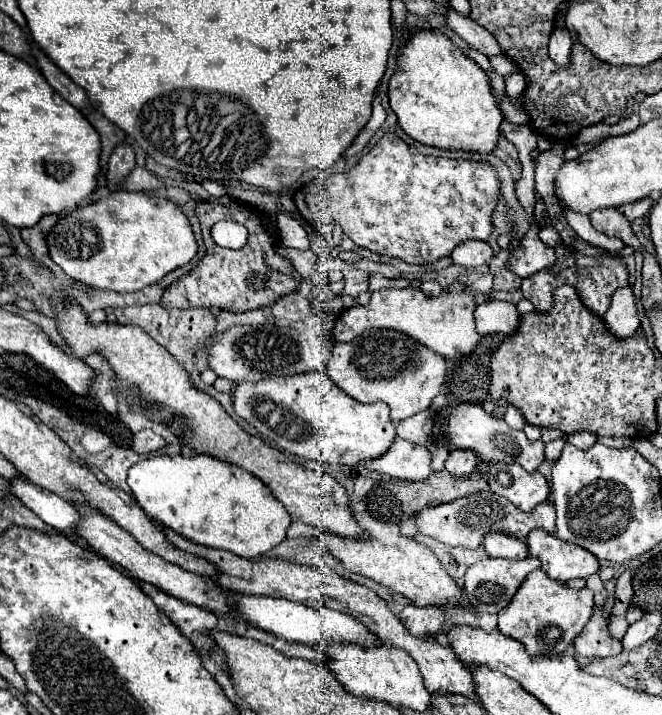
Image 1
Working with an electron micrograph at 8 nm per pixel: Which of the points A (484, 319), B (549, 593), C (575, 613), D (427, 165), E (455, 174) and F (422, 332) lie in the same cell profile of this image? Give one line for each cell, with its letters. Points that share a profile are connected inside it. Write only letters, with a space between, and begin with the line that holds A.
A
B C
D E
F

